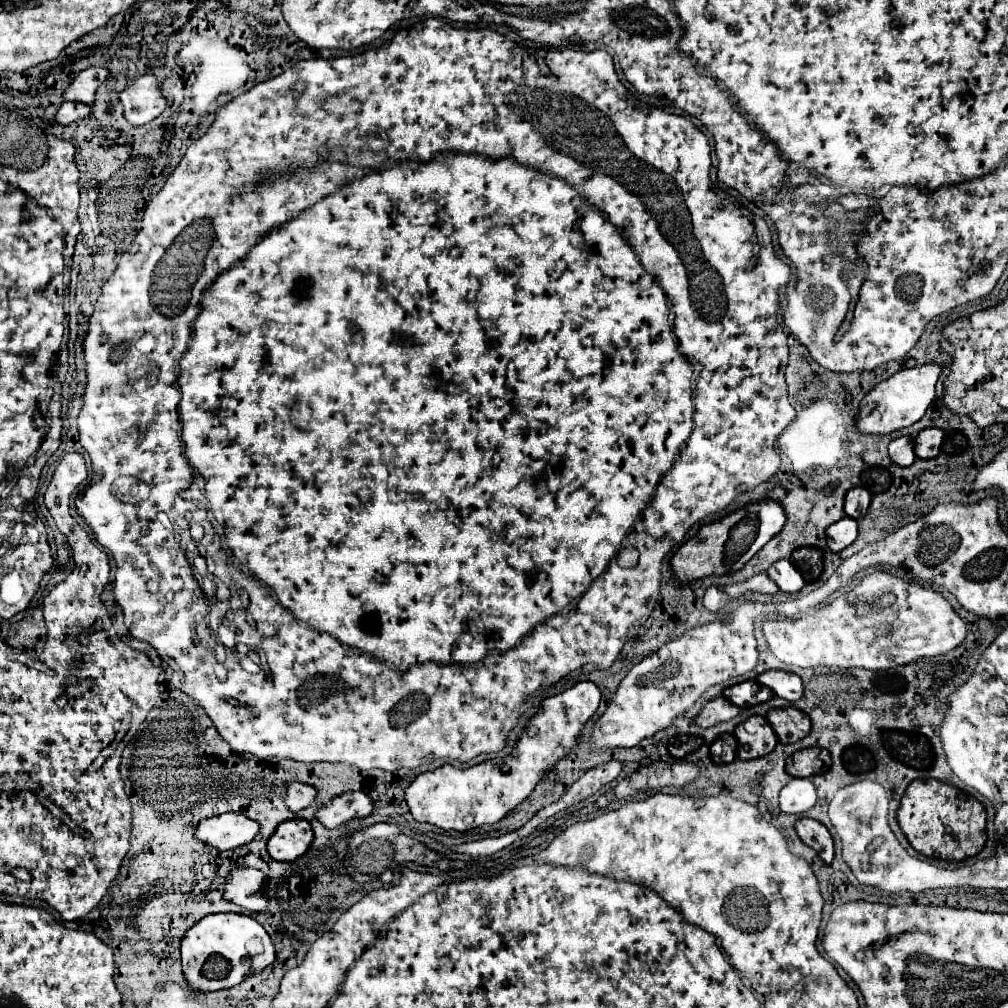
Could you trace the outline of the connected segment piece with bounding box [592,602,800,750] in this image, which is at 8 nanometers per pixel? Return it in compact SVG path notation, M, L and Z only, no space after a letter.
M746 602L728 618L704 624L700 628L692 628L684 632L680 638L664 644L658 652L646 656L620 682L612 702L608 704L602 718L596 722L592 734L594 748L596 750L622 748L622 746L632 748L642 738L654 736L656 732L670 726L672 720L684 714L690 706L694 706L694 702L710 686L752 672L758 664L756 641L764 642L764 636L758 636L762 631L758 632L757 628L761 627L766 618L776 614L794 616L800 614L800 608L796 606L796 602L788 604Z

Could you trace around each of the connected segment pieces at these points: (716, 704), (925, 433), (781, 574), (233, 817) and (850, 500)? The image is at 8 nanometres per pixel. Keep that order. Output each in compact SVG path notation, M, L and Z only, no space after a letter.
M718 696L702 708L702 712L696 716L696 724L702 728L710 728L720 722L732 720L734 716L738 716L738 708L730 704L730 700L726 700L724 696Z
M926 428L922 430L914 440L914 452L918 458L922 460L930 460L930 458L936 458L938 452L940 452L940 446L942 446L942 438L944 438L944 432L940 428Z
M778 560L776 564L772 564L768 568L768 576L776 582L782 594L796 594L804 586L802 574L788 560Z
M220 814L216 818L202 820L196 830L196 838L218 850L232 850L250 844L260 832L260 824L242 814Z
M852 488L844 500L844 512L846 516L860 520L868 512L868 504L870 504L870 492L866 488Z

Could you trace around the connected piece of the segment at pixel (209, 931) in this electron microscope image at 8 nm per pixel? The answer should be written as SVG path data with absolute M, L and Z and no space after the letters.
M228 912L228 914L204 916L182 938L182 970L194 992L216 992L222 988L232 988L232 986L240 984L246 976L264 970L274 960L276 960L276 952L274 952L274 944L270 940L268 932L254 918L250 918L246 914Z

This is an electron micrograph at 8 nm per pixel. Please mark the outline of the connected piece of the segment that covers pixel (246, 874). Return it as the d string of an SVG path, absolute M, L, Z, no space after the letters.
M238 868L228 876L224 896L250 912L264 912L268 908L268 898L262 894L264 882L264 872L254 868Z

